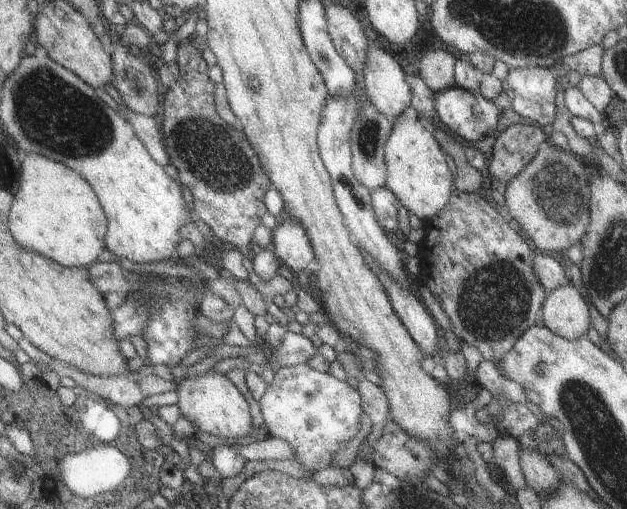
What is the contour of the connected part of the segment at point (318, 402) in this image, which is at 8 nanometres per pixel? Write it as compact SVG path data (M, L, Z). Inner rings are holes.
M296 364L275 371L274 381L269 385L266 393L258 400L266 434L286 441L294 449L294 459L310 471L326 469L334 462L334 453L346 447L346 443L352 441L360 429L362 400L353 381L340 381L328 372L311 369L308 364Z

